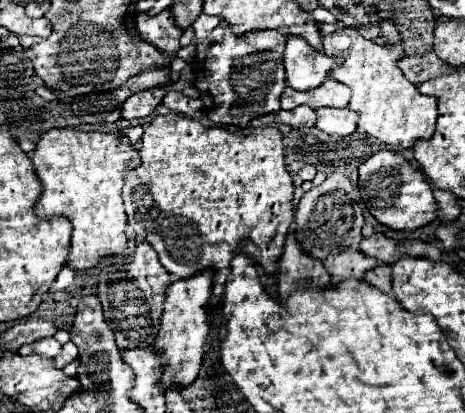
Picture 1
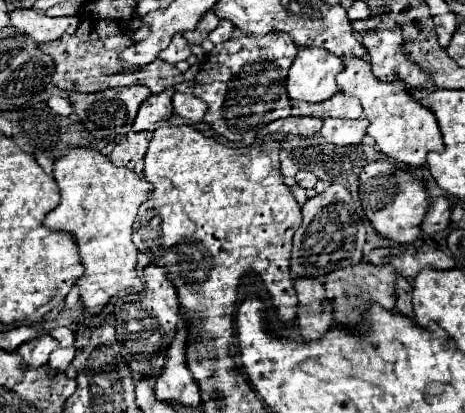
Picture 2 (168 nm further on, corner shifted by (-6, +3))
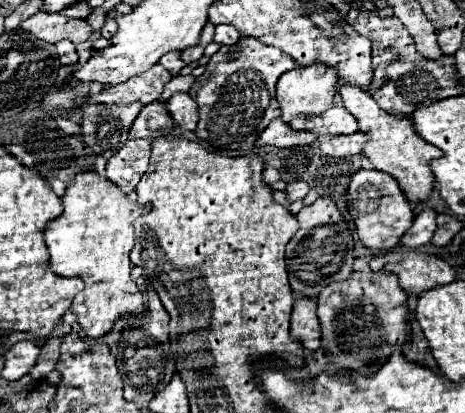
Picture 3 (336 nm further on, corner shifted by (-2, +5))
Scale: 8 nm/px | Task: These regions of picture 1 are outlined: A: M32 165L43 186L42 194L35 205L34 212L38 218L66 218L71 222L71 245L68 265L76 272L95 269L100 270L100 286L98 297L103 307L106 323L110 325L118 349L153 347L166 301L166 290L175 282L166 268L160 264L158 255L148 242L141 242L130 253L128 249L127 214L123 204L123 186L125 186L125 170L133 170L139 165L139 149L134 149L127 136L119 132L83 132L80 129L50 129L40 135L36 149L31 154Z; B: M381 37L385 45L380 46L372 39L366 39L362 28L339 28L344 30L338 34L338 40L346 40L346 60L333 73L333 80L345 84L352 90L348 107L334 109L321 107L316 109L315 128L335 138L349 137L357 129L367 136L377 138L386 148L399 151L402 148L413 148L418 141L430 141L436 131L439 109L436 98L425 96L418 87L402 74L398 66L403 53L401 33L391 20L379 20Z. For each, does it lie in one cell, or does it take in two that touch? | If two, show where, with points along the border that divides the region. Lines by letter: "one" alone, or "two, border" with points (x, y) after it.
A: two, border (130, 254), (127, 256), (107, 256), (99, 266)
B: two, border (346, 107), (352, 109), (358, 115), (357, 128)

